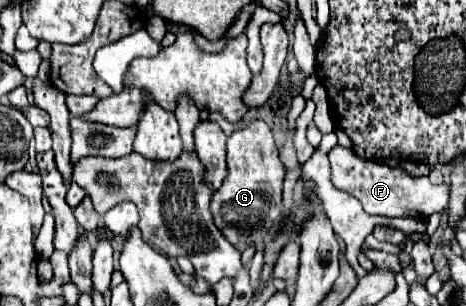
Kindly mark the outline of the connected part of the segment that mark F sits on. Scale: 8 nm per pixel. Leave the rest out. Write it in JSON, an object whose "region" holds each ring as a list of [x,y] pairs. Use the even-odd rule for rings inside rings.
{"region":[[[335,146],[329,152],[329,162],[331,162],[333,186],[359,198],[359,202],[363,204],[363,208],[369,214],[381,214],[381,216],[389,216],[389,218],[397,218],[397,216],[427,218],[433,212],[441,212],[449,202],[447,186],[435,186],[429,182],[427,176],[415,178],[415,176],[403,172],[399,166],[391,168],[385,164],[365,160],[359,154],[355,154],[353,150],[347,150],[343,146]]]}

